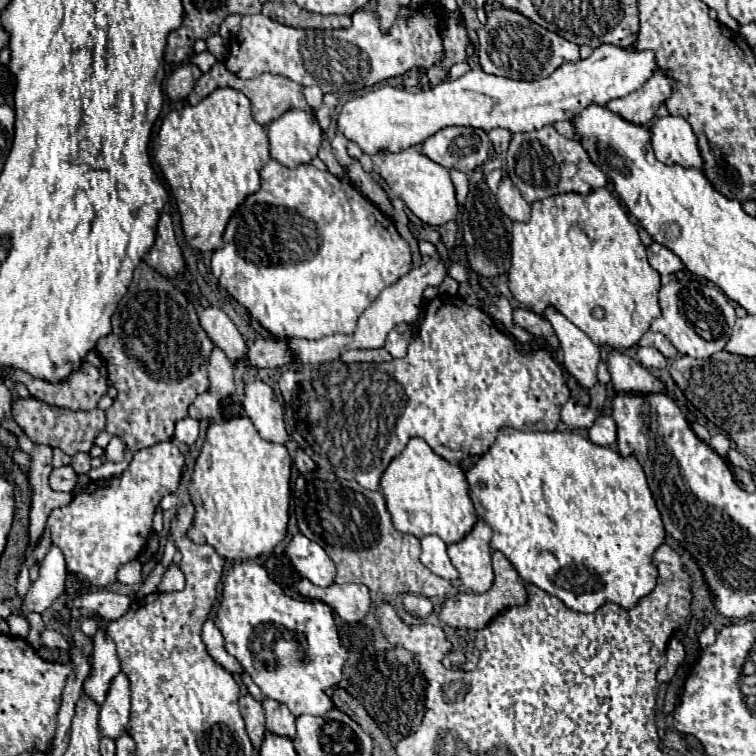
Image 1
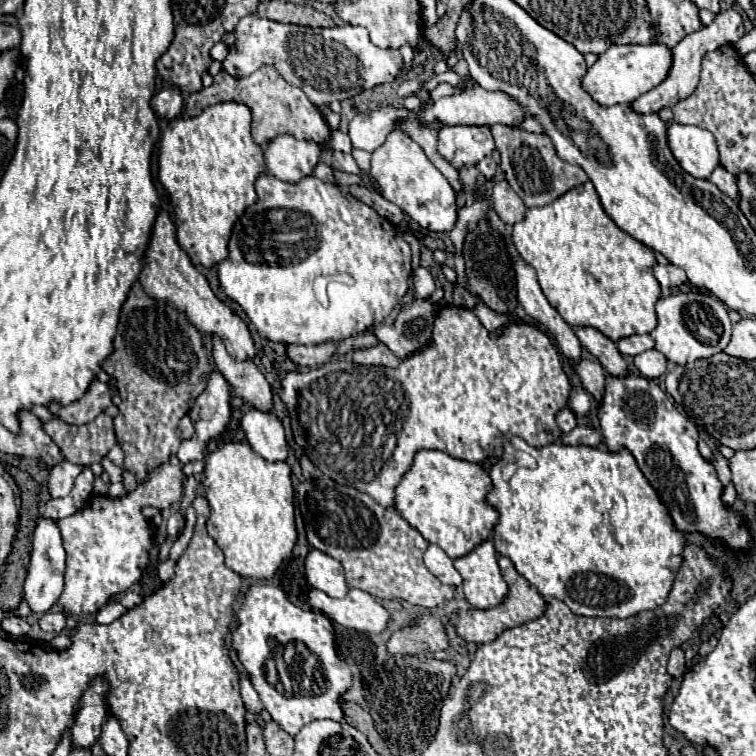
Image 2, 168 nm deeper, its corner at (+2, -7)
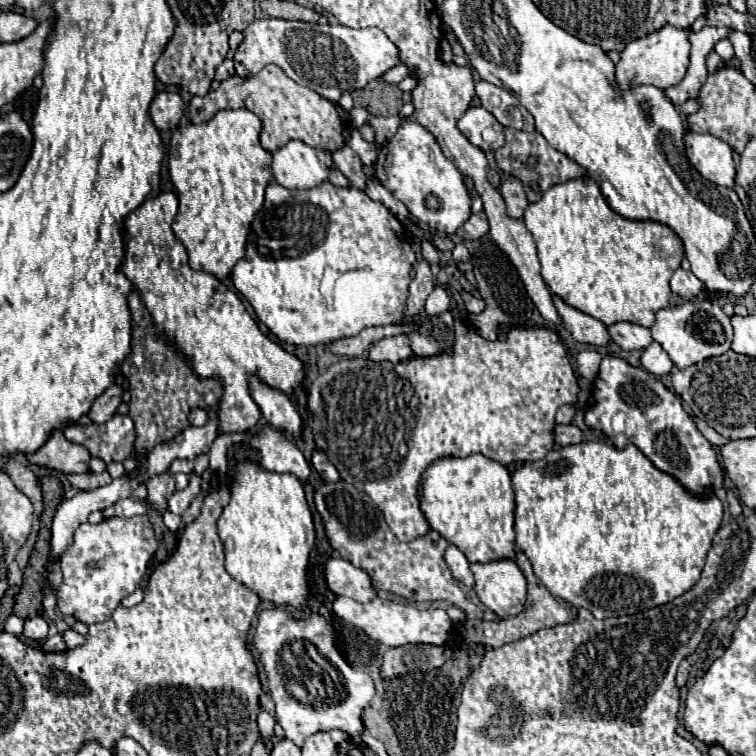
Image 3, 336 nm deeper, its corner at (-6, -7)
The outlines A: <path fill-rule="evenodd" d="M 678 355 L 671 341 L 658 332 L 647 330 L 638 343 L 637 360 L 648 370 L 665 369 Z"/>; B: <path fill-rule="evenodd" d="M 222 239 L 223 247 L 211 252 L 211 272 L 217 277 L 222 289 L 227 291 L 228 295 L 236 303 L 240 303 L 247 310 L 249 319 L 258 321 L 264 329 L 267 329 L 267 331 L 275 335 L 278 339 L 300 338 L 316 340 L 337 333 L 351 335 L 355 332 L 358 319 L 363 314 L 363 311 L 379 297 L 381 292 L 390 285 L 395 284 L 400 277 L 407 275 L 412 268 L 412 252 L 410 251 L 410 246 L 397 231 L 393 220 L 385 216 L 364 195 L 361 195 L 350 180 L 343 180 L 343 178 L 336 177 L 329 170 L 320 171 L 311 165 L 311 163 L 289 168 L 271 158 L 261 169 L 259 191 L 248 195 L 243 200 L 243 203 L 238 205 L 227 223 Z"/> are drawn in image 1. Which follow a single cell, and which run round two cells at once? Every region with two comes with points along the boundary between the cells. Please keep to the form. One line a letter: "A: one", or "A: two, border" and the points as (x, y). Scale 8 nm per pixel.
A: two, border (638, 346), (654, 346), (670, 361)
B: one

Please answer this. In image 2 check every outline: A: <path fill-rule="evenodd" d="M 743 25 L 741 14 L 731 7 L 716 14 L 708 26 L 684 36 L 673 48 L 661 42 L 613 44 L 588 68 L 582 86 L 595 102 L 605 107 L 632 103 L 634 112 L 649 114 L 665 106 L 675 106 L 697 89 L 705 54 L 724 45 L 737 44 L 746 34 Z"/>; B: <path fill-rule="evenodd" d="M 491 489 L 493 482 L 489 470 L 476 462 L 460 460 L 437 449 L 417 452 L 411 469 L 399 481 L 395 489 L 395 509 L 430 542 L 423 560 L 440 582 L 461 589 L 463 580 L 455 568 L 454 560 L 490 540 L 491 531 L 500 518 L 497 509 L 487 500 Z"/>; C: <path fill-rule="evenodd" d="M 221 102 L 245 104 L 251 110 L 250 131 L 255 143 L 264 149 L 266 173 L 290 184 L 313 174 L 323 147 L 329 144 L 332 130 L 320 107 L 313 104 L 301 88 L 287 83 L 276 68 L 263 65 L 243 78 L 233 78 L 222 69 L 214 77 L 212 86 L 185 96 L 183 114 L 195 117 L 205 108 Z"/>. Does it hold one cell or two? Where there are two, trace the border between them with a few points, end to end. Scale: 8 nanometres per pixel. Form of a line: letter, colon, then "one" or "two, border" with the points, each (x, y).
A: two, border (672, 48), (672, 62), (666, 77), (642, 93), (632, 103)
B: two, border (430, 544), (435, 543), (438, 545), (453, 561)
C: two, border (323, 146), (308, 139), (298, 139), (289, 133), (281, 133), (273, 137), (263, 148)

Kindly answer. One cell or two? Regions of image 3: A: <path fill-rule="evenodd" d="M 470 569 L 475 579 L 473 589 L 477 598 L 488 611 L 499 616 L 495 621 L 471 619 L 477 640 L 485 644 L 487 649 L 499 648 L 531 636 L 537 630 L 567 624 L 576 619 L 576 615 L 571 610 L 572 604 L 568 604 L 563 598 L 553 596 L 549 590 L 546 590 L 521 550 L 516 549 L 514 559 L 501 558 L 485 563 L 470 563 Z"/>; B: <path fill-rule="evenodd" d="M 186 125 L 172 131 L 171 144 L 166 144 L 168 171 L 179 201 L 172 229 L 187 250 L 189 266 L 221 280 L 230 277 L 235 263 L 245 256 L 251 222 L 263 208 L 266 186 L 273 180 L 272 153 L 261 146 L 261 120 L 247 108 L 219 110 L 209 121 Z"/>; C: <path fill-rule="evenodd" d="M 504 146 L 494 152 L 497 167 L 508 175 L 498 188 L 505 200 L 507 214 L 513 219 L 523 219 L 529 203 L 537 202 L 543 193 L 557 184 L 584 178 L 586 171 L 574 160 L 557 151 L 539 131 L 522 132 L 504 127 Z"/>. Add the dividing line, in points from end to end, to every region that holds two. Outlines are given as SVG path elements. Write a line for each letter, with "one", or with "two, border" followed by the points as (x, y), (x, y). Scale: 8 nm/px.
A: two, border (514, 559), (524, 575), (525, 601), (518, 613), (499, 619)
B: one
C: two, border (508, 175), (514, 175), (522, 183), (526, 199), (529, 202)

